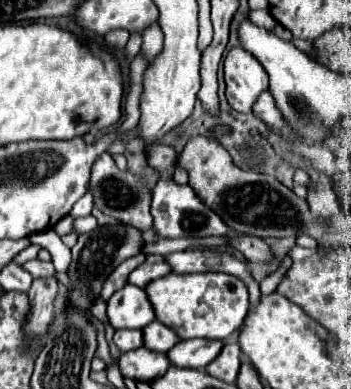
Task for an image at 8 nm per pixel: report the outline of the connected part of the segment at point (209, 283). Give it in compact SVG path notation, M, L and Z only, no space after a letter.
M170 273L154 283L148 283L146 293L156 309L156 319L176 331L180 339L226 339L242 327L250 307L246 285L226 273Z

